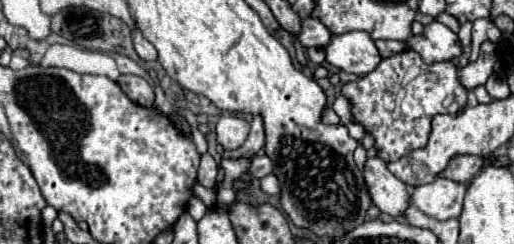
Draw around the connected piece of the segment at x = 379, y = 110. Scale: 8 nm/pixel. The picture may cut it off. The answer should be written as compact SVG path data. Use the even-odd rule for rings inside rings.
M404 50L384 58L370 74L346 82L342 96L350 100L352 122L362 124L366 132L374 136L378 158L392 162L406 156L410 150L424 148L434 114L454 114L456 108L464 108L468 90L460 84L458 68L452 62L424 64L414 50ZM410 68L416 68L416 76Z

